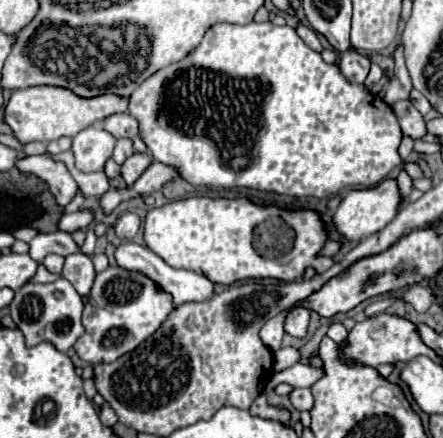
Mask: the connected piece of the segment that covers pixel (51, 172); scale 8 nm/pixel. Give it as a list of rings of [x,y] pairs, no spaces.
[[[50,153],[28,155],[24,159],[18,159],[16,167],[24,173],[34,173],[40,179],[44,179],[50,191],[54,193],[58,205],[68,205],[78,191],[78,185],[74,183],[66,165],[62,161],[54,161]]]

